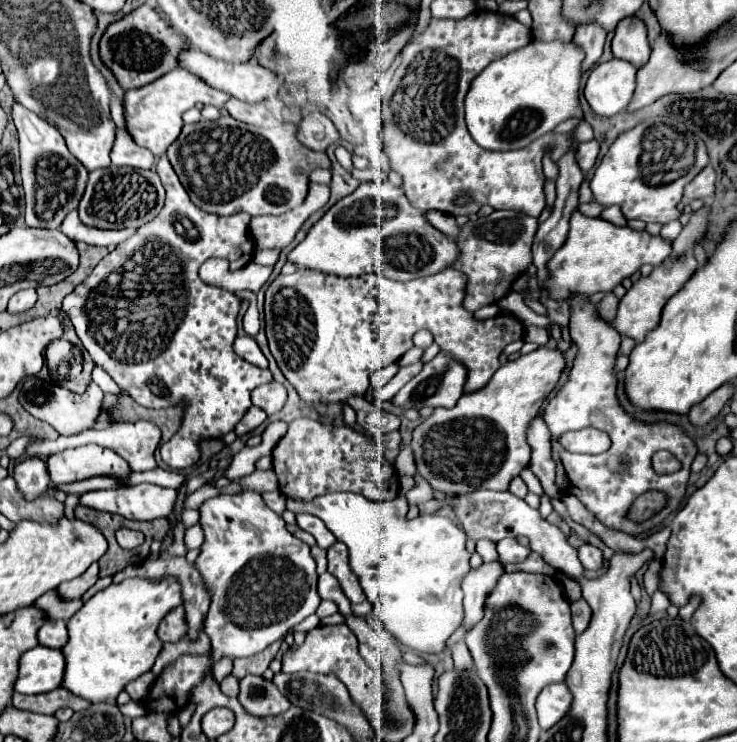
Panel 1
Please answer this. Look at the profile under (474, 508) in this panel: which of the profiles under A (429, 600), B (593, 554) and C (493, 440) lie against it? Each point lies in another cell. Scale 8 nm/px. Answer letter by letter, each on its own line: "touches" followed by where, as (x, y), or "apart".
A: touches (464, 531)
B: touches (579, 559)
C: touches (476, 490)

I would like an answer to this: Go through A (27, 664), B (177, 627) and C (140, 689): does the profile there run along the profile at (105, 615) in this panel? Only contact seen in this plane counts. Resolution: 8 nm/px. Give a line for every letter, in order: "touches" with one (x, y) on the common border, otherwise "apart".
A: touches (65, 666)
B: touches (162, 621)
C: touches (136, 678)

